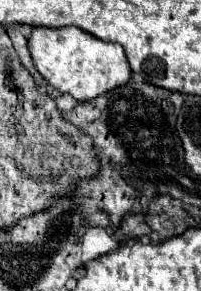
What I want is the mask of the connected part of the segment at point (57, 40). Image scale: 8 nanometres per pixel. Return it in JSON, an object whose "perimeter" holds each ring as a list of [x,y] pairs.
{"perimeter":[[[35,27],[29,39],[29,51],[43,79],[61,93],[73,95],[79,103],[105,95],[113,87],[121,87],[131,81],[131,67],[125,59],[125,49],[115,43],[105,43],[77,27]]]}

